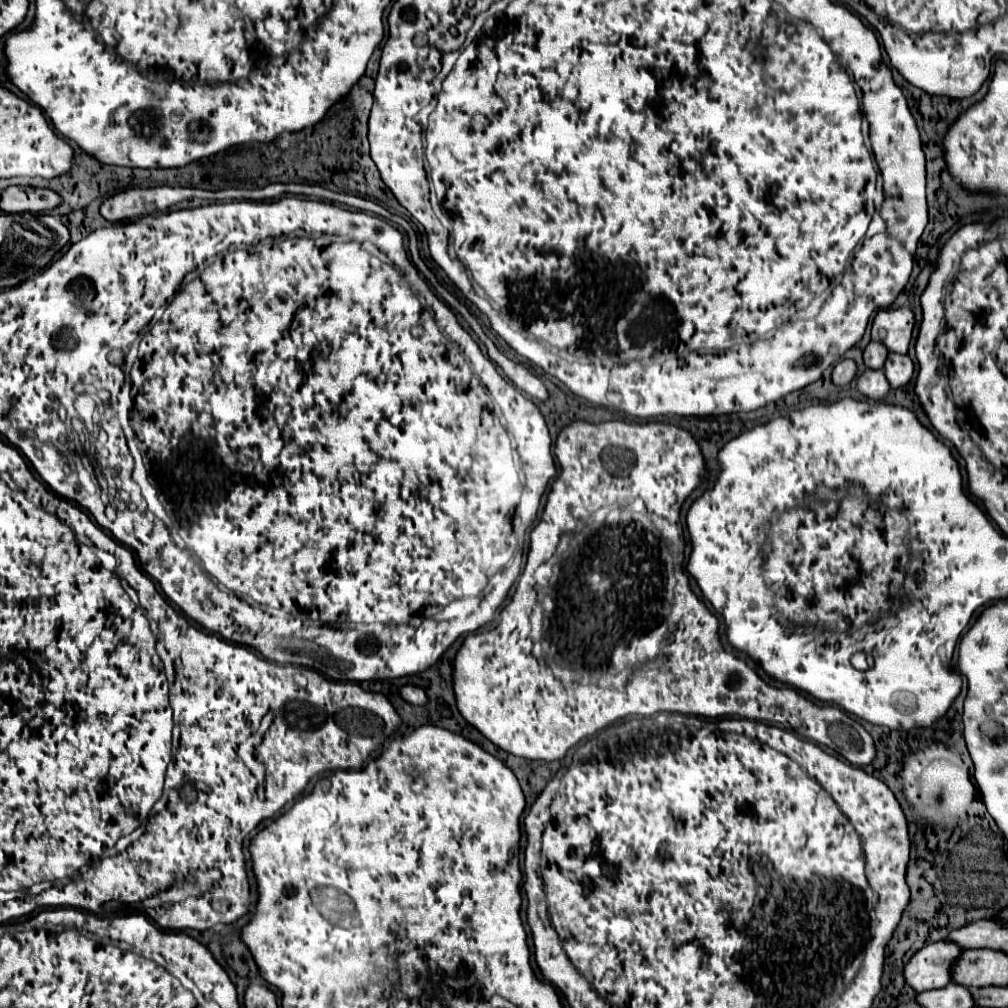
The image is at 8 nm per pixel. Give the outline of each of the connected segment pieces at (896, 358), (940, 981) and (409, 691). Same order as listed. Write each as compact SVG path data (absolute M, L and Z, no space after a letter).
M889 354L887 362L885 362L885 376L891 384L891 388L901 388L905 384L909 384L913 372L915 372L915 364L913 360L905 354Z
M941 940L921 948L905 966L905 980L917 992L943 988L951 982L953 962L959 960L963 948L953 940Z
M403 686L401 688L401 698L411 702L411 704L419 704L419 706L427 704L427 694L419 686Z

